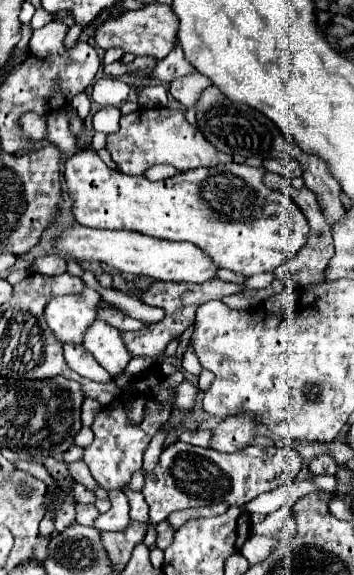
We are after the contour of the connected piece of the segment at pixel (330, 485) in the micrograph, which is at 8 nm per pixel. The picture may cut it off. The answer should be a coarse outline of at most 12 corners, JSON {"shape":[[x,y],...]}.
{"shape":[[314,476],[316,490],[330,490],[336,488],[334,476]]}

